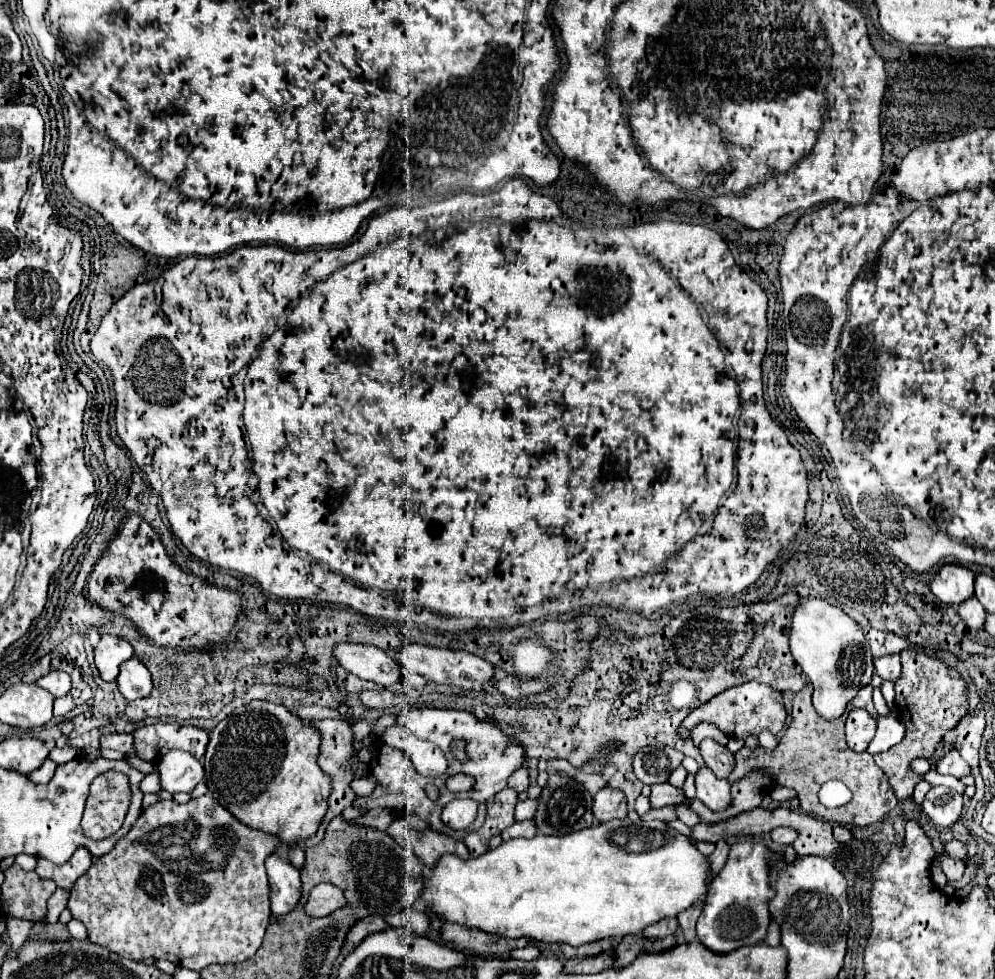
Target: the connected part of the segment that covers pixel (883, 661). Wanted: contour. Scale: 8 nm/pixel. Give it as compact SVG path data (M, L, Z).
M891 654L891 656L885 656L885 658L877 658L877 660L875 660L875 672L877 672L883 680L897 682L897 678L899 678L899 674L901 674L899 656L897 656L897 654Z

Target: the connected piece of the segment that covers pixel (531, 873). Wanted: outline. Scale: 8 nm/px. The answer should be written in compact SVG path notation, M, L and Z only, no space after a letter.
M629 818L625 820L613 820L613 822L605 822L605 824L593 824L581 832L573 832L567 836L543 836L537 834L535 838L515 838L515 840L507 840L501 846L497 846L495 850L487 850L485 854L481 854L479 858L469 858L467 862L457 858L457 856L441 856L437 868L433 868L431 878L425 882L425 890L421 894L423 902L443 920L447 922L457 922L461 926L473 926L497 936L505 936L505 938L521 938L521 936L531 936L533 940L539 942L567 942L571 946L581 946L581 944L589 944L589 942L597 942L603 938L611 938L611 936L627 936L627 934L641 934L647 926L657 924L663 918L675 918L679 912L691 908L691 906L703 906L705 898L707 898L707 890L711 880L715 878L711 866L709 866L709 856L705 856L703 852L699 852L697 844L685 836L679 834L677 830L669 828L663 820L639 820L639 822L631 822Z

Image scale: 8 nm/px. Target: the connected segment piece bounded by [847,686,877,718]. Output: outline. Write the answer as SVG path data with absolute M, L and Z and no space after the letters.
M865 686L865 690L859 690L857 698L853 698L853 702L851 702L851 706L847 708L847 712L849 712L851 708L865 708L867 712L871 712L873 718L877 718L877 710L875 710L875 706L873 706L871 694L873 694L873 688L871 688L871 686Z

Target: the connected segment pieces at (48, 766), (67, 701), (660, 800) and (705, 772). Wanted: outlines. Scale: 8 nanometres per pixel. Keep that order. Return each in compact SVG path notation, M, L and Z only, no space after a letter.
M47 758L47 760L43 762L43 766L41 766L41 768L33 770L33 772L29 774L29 780L31 780L31 782L41 782L41 784L47 784L47 782L53 778L55 768L57 768L57 764L55 764L53 760L49 760L49 758Z
M71 694L61 696L61 698L57 698L57 700L55 700L55 716L63 716L63 714L71 712L73 708L75 708L75 702L73 702Z
M665 782L665 784L653 784L649 798L653 808L663 808L669 804L681 804L685 800L685 794L681 788L675 788Z
M701 768L695 776L695 786L697 786L697 798L711 808L713 812L723 812L725 808L731 806L731 792L729 792L729 782L719 780L709 768Z

